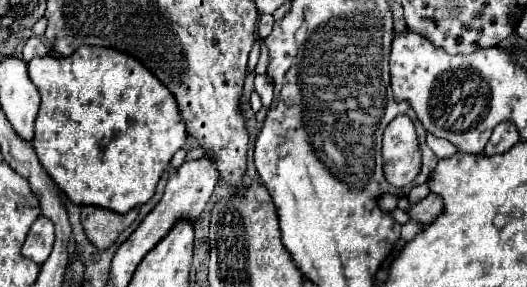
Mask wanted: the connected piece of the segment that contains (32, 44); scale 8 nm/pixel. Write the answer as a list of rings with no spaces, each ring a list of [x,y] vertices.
[[[37,37],[30,38],[26,41],[26,44],[23,46],[22,55],[26,62],[29,62],[36,56],[53,55],[57,58],[62,57],[62,54],[53,48],[51,49],[49,45],[47,45],[46,48],[46,45],[43,43],[43,41]]]

